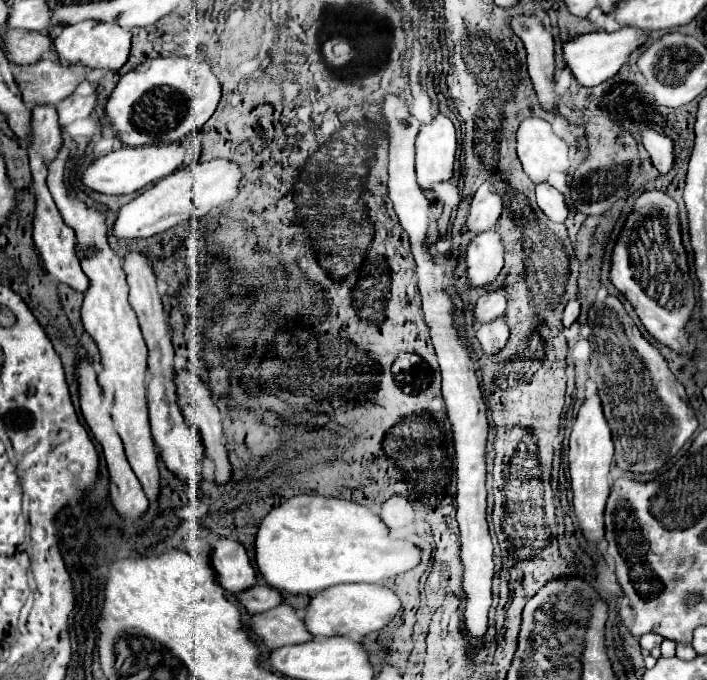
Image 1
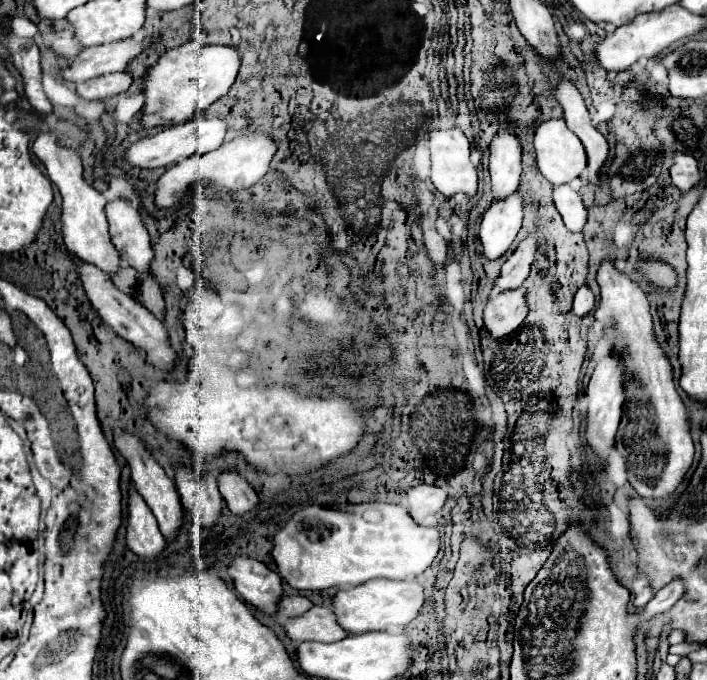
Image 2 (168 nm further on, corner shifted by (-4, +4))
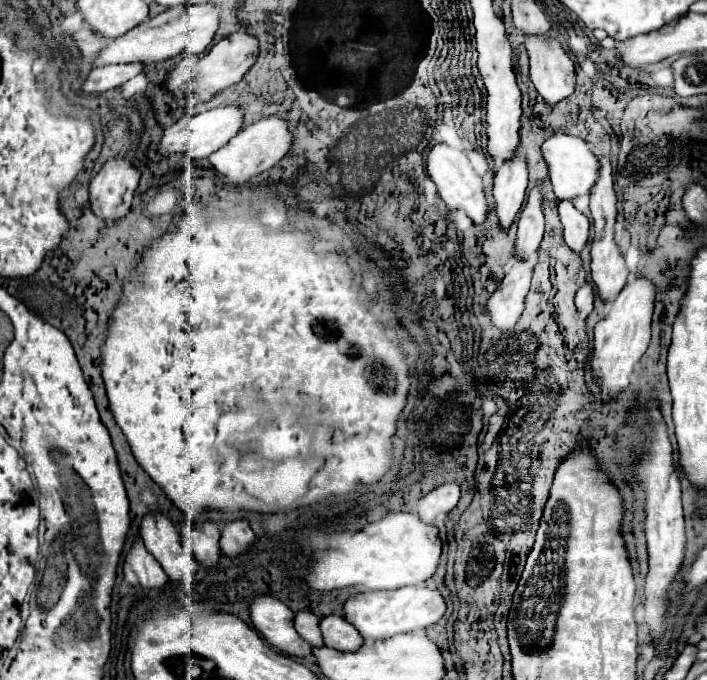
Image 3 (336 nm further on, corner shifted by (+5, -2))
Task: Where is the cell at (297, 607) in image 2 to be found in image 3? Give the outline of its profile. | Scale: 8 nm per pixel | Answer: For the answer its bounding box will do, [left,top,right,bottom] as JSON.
[294,610,322,646]

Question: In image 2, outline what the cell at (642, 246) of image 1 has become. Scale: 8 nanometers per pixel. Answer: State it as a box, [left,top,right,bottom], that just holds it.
[639,262,675,286]

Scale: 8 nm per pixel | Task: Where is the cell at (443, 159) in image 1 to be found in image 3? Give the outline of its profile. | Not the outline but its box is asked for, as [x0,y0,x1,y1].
[426,144,486,224]

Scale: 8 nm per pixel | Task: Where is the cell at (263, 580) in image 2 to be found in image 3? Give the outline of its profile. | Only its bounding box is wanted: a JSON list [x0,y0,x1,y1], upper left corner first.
[250,594,310,656]

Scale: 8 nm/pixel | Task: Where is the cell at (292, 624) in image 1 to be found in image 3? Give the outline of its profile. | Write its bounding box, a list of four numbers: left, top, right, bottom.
[320,616,362,652]

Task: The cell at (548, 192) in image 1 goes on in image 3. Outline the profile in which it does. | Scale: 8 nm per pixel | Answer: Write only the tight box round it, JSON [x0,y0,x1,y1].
[558,200,590,252]

